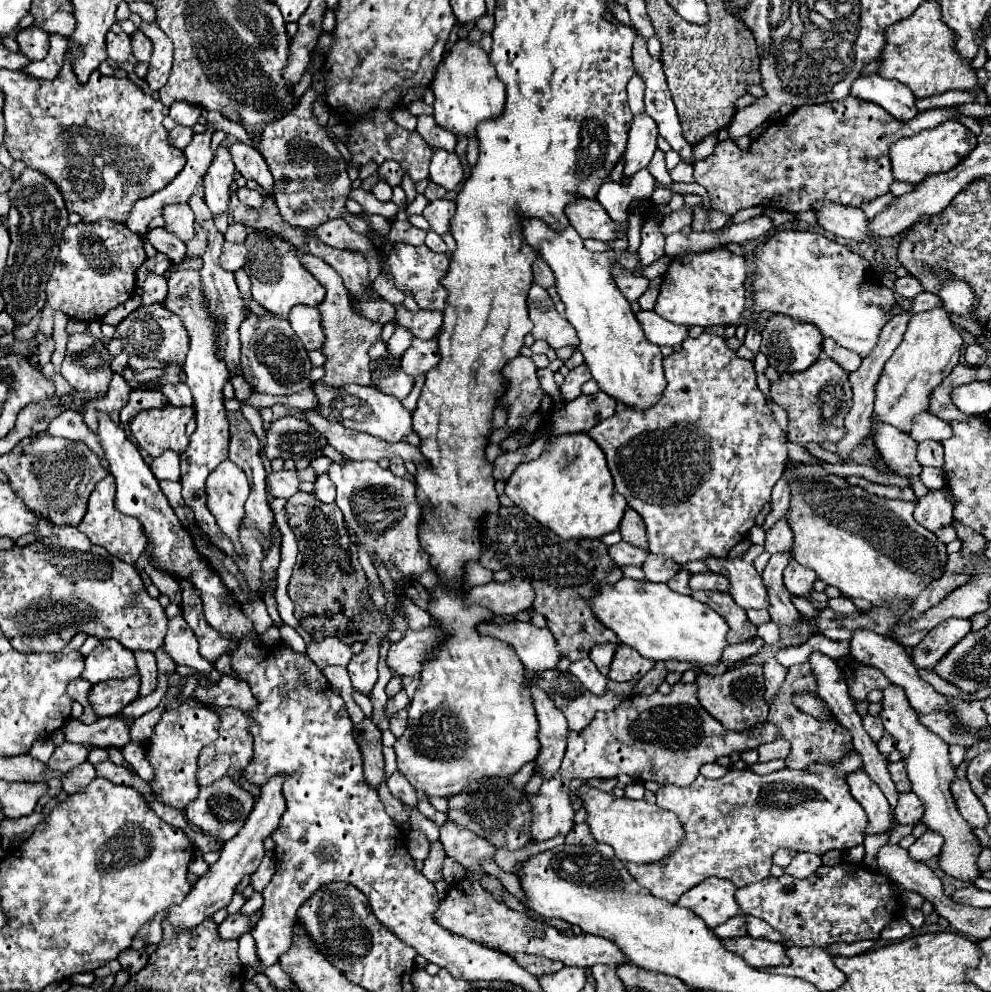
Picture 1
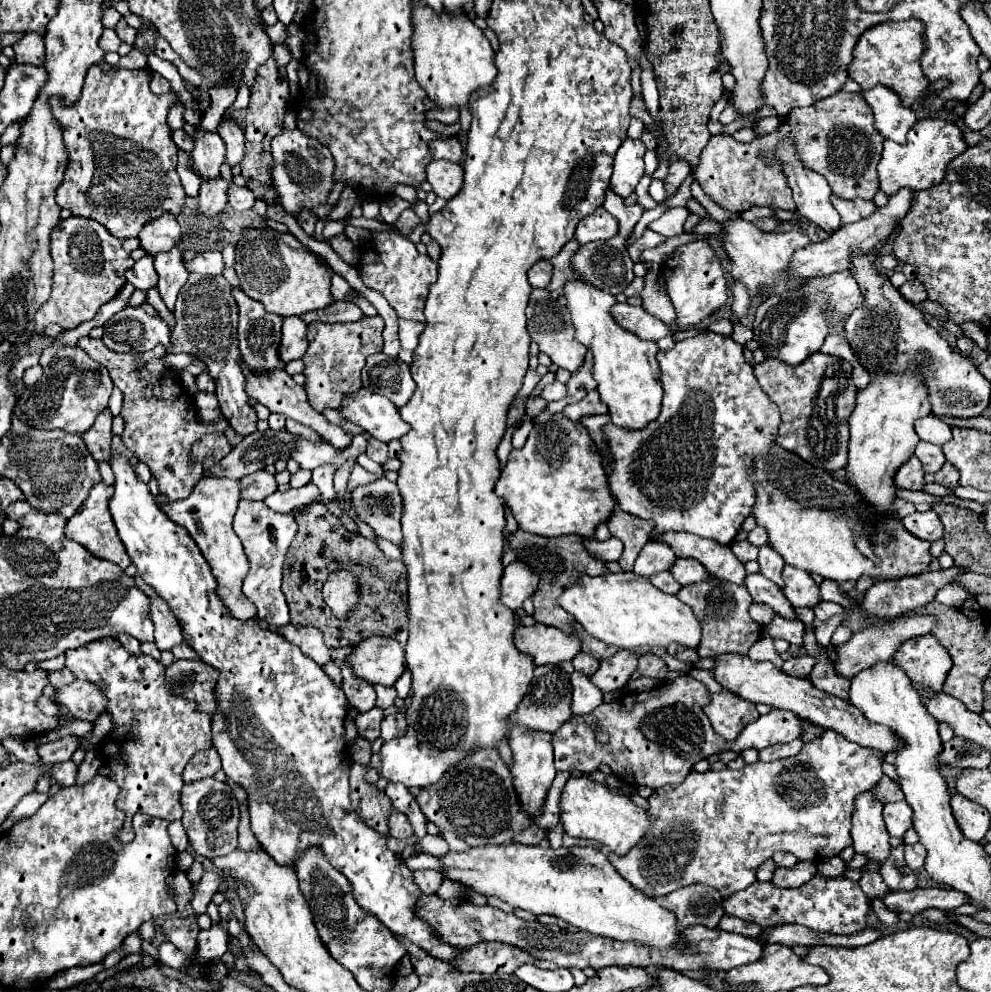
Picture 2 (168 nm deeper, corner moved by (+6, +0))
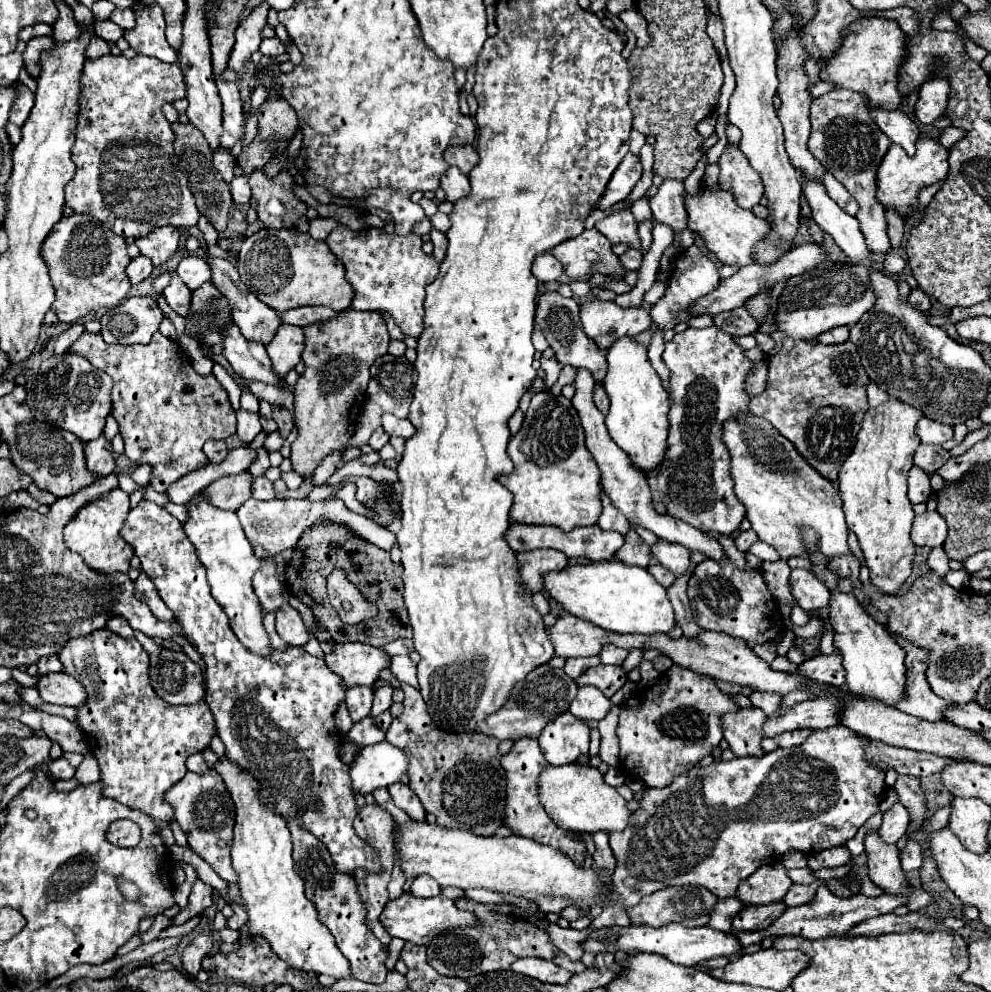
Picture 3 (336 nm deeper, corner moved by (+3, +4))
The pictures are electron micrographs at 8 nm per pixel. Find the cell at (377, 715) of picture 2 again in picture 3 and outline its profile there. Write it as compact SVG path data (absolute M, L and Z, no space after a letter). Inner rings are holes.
M366 717L366 719L362 719L362 721L352 725L352 729L348 731L348 739L354 745L364 747L364 745L372 745L372 743L384 741L384 733L372 723L372 717Z

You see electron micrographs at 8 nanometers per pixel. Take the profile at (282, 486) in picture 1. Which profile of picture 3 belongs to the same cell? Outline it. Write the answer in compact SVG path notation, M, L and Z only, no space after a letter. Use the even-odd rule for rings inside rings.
M244 471L240 475L222 477L222 479L210 483L210 487L204 487L200 493L206 495L206 499L210 499L210 503L214 503L214 507L224 507L224 509L236 511L246 499L252 497L250 483L252 483L252 475L248 471Z

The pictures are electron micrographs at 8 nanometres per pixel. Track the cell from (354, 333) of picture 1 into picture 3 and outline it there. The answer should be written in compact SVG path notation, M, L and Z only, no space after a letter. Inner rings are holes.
M346 309L336 317L304 327L306 347L304 373L294 385L294 417L298 437L292 443L292 469L300 477L314 475L318 463L332 451L344 451L356 431L356 419L366 401L370 365L378 355L388 353L390 335L376 311Z

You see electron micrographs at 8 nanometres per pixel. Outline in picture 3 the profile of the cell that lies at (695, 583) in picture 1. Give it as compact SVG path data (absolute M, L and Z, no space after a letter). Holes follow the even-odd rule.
M658 539L658 543L652 547L652 555L674 575L690 569L690 551L686 547L678 547L676 543L662 543L662 539Z

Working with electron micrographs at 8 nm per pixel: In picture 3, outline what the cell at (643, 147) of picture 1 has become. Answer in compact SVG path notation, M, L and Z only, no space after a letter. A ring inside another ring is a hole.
M628 153L624 161L616 167L610 183L606 185L606 191L602 193L602 199L598 201L598 209L610 209L618 201L626 199L632 191L632 187L638 183L642 175L642 163L636 155Z

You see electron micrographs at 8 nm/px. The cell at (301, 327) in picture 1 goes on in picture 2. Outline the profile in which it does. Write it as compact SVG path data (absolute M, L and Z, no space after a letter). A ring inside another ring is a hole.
M289 315L283 317L283 339L281 339L281 359L287 363L291 359L301 359L307 351L309 343L307 343L307 323L297 317L297 315Z

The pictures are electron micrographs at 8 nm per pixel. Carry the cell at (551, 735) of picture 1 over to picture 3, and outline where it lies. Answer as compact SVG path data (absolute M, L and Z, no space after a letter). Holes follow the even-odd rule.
M520 739L514 743L512 751L502 757L502 769L506 771L506 827L514 835L522 835L528 839L534 839L538 843L546 843L564 855L570 855L574 863L584 863L584 853L586 853L586 843L578 839L572 831L564 831L558 827L550 815L544 811L538 799L538 775L546 767L546 759L538 747L536 739Z

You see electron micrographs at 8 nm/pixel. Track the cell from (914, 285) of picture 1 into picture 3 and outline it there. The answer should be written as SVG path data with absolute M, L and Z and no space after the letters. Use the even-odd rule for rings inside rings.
M916 287L916 289L912 289L912 293L910 293L910 305L914 307L914 309L918 309L918 311L922 311L922 313L928 313L930 311L930 307L932 307L932 303L930 303L930 297L920 289L920 287Z

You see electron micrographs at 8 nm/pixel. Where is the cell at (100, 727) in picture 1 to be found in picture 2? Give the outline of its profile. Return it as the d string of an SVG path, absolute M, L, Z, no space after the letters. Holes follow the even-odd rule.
M65 735L57 741L51 743L43 743L39 745L39 757L43 763L61 763L61 761L69 761L71 755L77 751L81 743L81 737L77 735Z

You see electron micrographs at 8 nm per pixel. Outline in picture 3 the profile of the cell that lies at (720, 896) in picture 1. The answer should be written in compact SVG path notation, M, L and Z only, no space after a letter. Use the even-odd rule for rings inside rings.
M686 885L686 887L666 887L662 891L656 891L652 895L646 895L640 899L636 907L628 911L630 921L634 925L650 925L650 927L662 927L668 923L682 923L684 927L698 927L708 925L708 915L714 909L718 897L710 893L704 887L698 885Z

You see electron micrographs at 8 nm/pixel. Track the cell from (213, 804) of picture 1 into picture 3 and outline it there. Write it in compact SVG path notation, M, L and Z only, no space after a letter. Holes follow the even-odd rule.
M208 769L204 775L198 773L186 773L186 779L182 783L176 783L166 793L166 801L174 807L174 821L182 827L182 831L188 837L190 849L200 855L222 879L228 883L236 883L236 871L230 863L230 847L232 847L232 827L234 827L234 803L230 799L230 793L226 791L222 777Z

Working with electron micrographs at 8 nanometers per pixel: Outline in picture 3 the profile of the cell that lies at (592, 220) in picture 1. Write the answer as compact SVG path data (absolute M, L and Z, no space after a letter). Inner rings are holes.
M630 209L616 211L596 223L596 229L610 239L610 243L626 243L630 249L640 249L640 237L638 237L638 221L634 219Z

